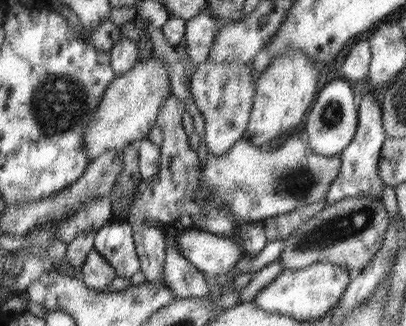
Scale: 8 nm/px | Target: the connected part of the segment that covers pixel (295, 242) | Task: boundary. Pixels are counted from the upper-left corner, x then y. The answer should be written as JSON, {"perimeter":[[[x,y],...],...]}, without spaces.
{"perimeter":[[[344,199],[338,204],[326,206],[284,239],[284,251],[278,257],[278,262],[283,270],[290,271],[307,269],[318,262],[330,262],[345,267],[349,272],[364,269],[382,248],[390,223],[390,215],[381,199]]]}

